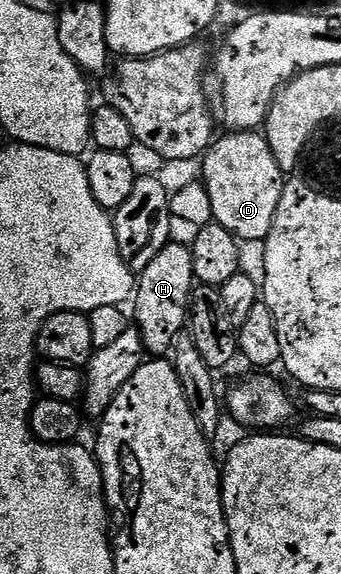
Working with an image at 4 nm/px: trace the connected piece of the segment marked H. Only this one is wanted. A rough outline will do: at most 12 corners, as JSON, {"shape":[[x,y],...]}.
{"shape":[[177,240],[136,275],[131,318],[165,356],[190,321],[193,251]]}

